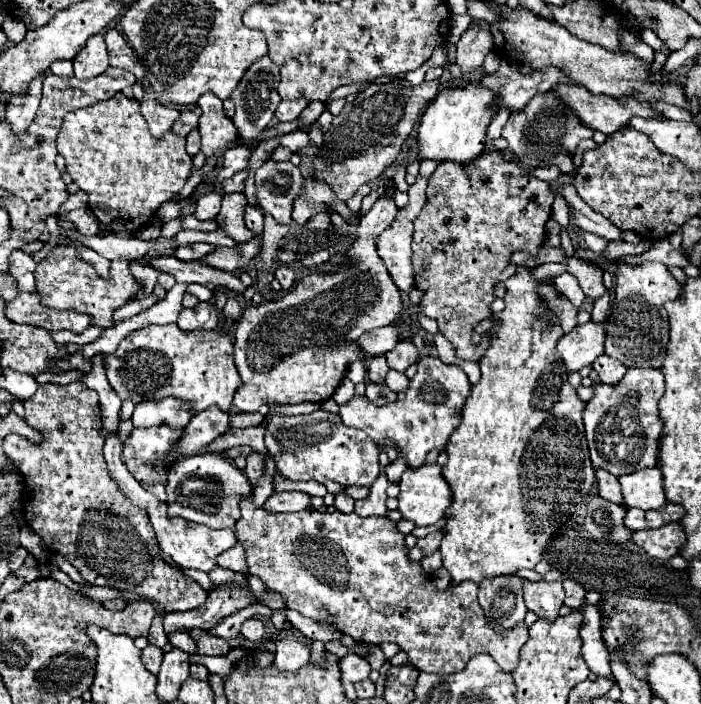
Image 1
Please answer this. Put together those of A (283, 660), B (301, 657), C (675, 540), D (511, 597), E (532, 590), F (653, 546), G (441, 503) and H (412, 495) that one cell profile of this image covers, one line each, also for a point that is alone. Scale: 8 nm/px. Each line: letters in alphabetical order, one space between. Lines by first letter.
A B
C F
D
E
G H

